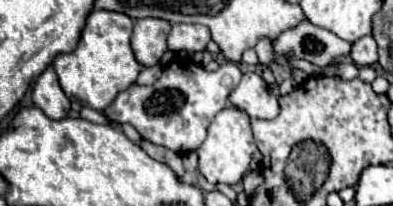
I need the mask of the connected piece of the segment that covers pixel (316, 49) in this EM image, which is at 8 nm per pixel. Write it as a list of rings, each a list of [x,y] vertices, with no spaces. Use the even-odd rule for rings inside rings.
[[[304,19],[294,29],[282,31],[272,41],[272,49],[274,63],[278,65],[290,65],[288,55],[292,55],[294,59],[306,59],[326,69],[334,59],[350,53],[350,43]]]

